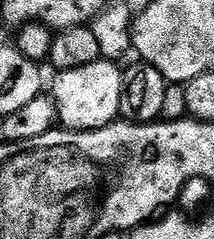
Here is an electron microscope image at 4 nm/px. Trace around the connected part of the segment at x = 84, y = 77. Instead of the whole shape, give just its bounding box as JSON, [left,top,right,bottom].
[53,59,126,131]

